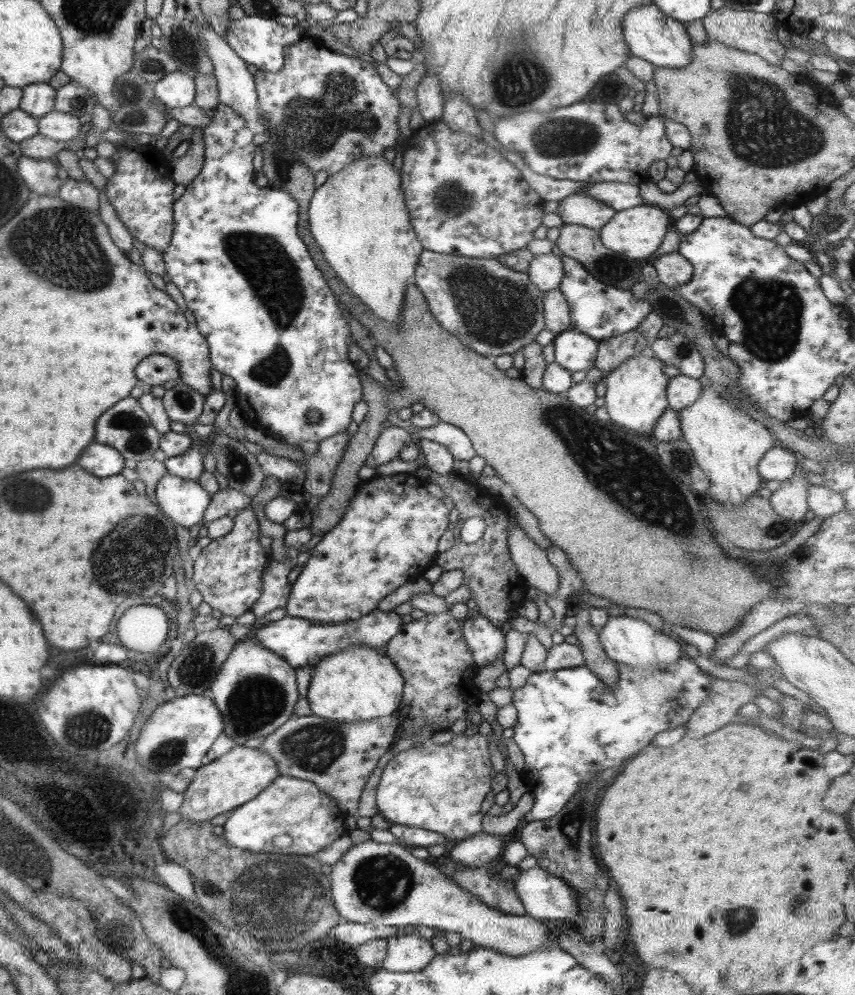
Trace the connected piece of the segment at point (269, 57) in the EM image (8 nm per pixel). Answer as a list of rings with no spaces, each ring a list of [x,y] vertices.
[[[255,14],[246,15],[240,20],[230,22],[224,38],[234,52],[247,64],[254,64],[256,68],[264,70],[264,72],[276,72],[284,66],[285,46],[298,42],[302,36],[301,29],[288,21]]]

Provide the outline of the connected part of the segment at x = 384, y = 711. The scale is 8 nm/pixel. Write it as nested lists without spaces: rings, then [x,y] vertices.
[[[352,645],[316,663],[306,697],[312,714],[340,723],[356,723],[396,714],[403,686],[404,677],[388,655],[368,645]]]

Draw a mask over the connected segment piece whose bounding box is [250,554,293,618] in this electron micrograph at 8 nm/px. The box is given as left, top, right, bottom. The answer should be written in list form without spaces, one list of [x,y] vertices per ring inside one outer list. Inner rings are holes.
[[[288,554],[280,561],[270,557],[268,567],[262,573],[262,595],[250,611],[255,618],[262,618],[277,608],[284,609],[287,606],[293,585],[288,581],[288,574],[292,569],[293,559]]]

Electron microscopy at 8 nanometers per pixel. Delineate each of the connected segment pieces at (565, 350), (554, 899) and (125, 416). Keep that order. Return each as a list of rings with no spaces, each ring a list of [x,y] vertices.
[[[568,330],[556,335],[553,340],[555,364],[571,374],[590,371],[595,367],[599,342],[581,334],[578,330]]]
[[[542,868],[520,870],[514,889],[531,917],[543,921],[575,921],[575,917],[579,916],[578,895],[574,889]]]
[[[133,397],[123,398],[112,408],[108,408],[108,412],[104,412],[96,422],[96,432],[98,434],[94,438],[98,443],[107,444],[115,448],[125,460],[136,462],[153,458],[154,453],[159,449],[162,436],[152,424],[152,418],[140,406],[138,399]]]

